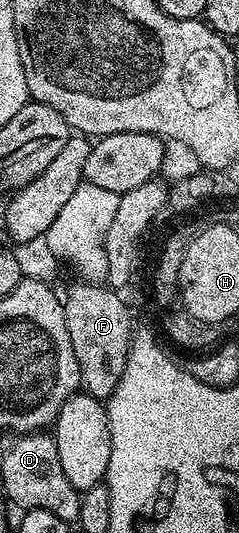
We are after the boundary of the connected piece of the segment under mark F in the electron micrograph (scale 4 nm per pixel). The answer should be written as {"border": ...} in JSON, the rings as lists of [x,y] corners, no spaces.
{"border":[[[101,283],[81,284],[85,285],[71,286],[69,294],[63,297],[67,329],[71,335],[71,345],[75,347],[75,357],[79,359],[84,392],[90,397],[107,399],[115,391],[125,370],[129,342],[135,336],[133,321],[118,290]]]}

